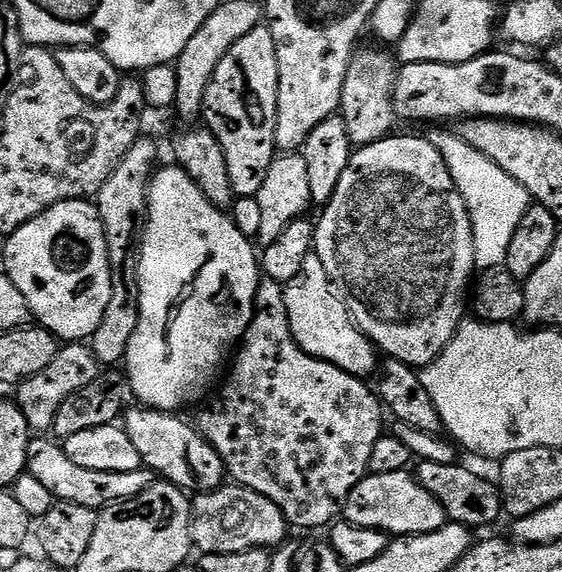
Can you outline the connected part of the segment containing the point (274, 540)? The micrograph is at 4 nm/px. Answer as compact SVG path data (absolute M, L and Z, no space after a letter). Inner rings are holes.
M225 483L214 491L199 494L192 501L192 543L201 554L229 553L247 549L271 550L285 544L284 536L288 532L290 532L288 520L284 518L279 507L270 503L270 499L258 495L258 491L250 491L244 485Z

